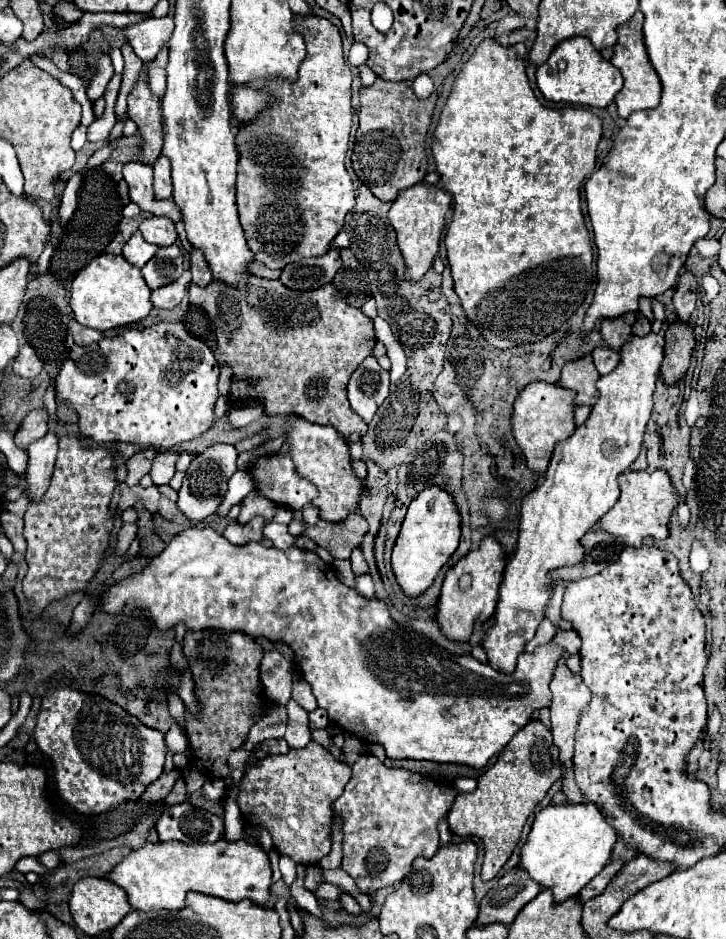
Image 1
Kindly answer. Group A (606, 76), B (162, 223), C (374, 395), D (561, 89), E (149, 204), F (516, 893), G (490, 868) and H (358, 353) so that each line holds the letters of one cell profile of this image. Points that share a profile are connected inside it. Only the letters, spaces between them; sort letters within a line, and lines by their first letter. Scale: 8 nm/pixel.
A D
B
C
E
F
G
H

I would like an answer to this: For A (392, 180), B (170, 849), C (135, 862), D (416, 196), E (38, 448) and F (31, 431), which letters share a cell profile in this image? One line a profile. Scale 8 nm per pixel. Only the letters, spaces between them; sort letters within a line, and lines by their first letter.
A
B C
D
E
F

